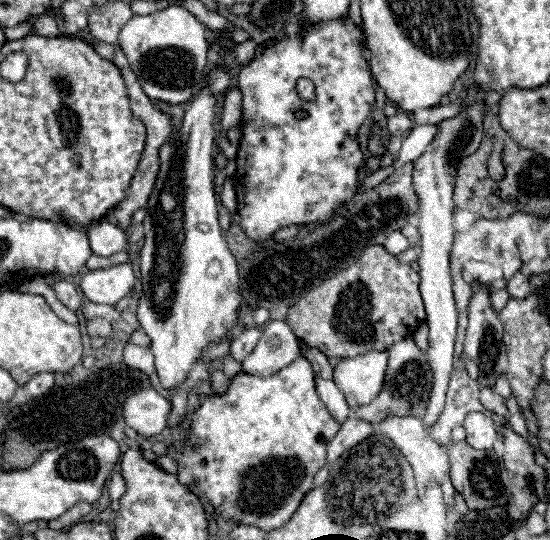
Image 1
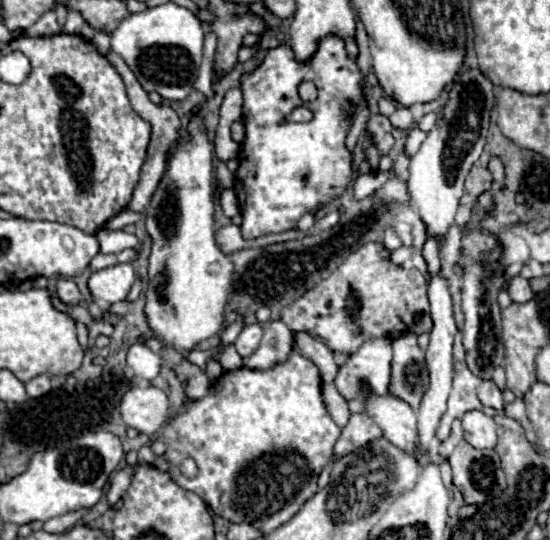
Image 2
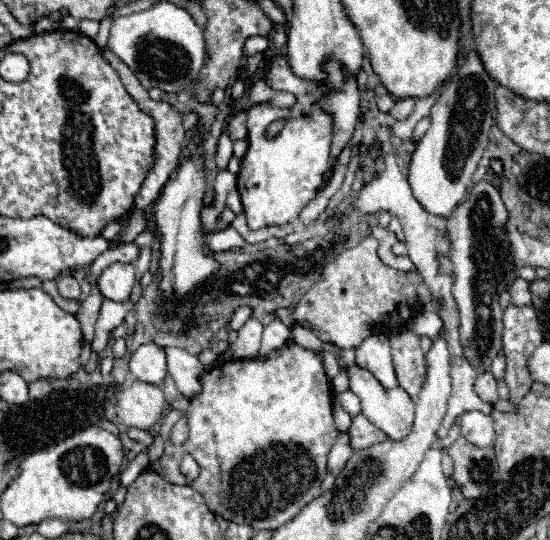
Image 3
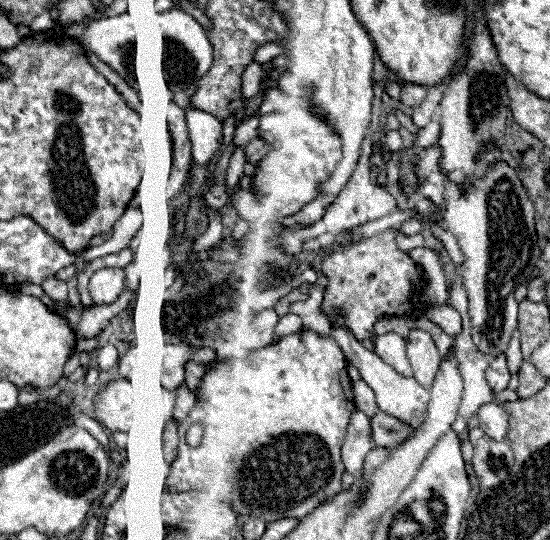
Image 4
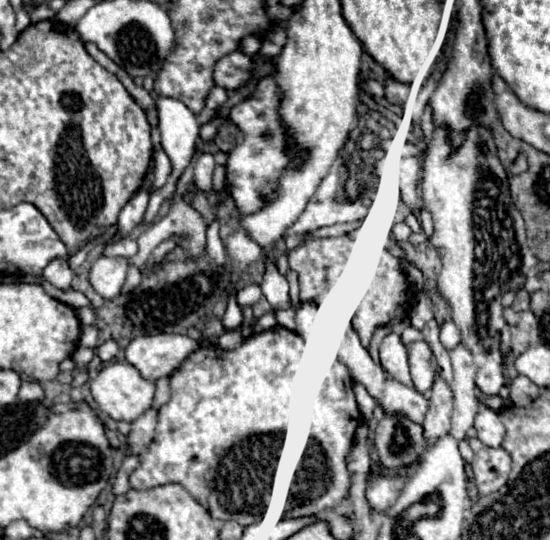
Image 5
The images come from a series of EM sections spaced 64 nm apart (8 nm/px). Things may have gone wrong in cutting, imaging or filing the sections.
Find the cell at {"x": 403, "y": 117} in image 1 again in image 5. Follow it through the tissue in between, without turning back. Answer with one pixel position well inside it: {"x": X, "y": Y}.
{"x": 396, "y": 92}

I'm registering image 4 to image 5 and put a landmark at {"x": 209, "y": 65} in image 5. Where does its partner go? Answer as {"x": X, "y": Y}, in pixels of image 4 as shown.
{"x": 239, "y": 76}

